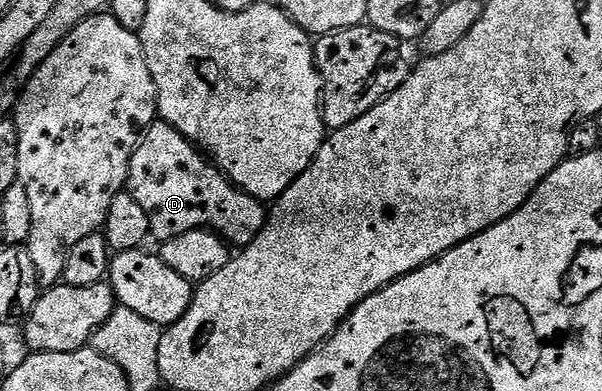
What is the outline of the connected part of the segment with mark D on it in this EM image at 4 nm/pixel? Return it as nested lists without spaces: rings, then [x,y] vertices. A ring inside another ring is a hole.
[[[163,120],[153,122],[144,131],[128,169],[127,189],[131,191],[134,200],[146,208],[146,216],[150,216],[152,225],[151,237],[160,238],[161,243],[169,242],[174,236],[182,236],[182,232],[207,228],[215,230],[233,247],[243,248],[250,245],[264,227],[265,203],[235,186],[219,166],[209,161],[193,143]]]

